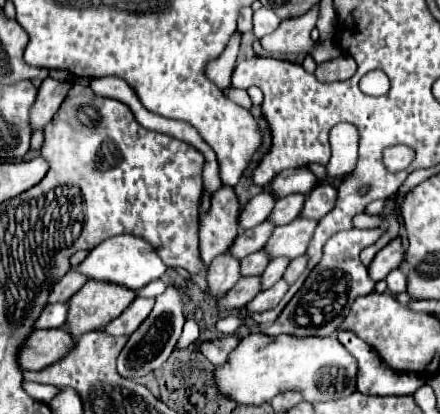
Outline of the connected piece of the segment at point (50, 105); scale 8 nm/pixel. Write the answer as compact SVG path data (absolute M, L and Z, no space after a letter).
M47 77L43 81L43 85L37 91L35 103L31 105L31 111L29 111L33 131L43 129L53 119L53 115L57 113L57 109L63 103L67 91L69 91L67 81L57 81L57 79L51 79L51 77Z

